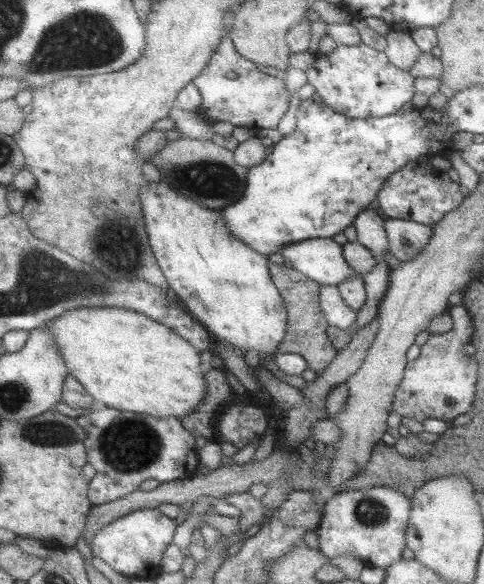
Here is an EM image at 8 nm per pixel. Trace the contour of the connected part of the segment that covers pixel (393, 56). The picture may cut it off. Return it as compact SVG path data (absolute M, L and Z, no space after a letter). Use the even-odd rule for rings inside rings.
M389 30L384 37L383 53L386 58L392 63L392 66L408 71L420 56L419 46L414 44L409 33Z

